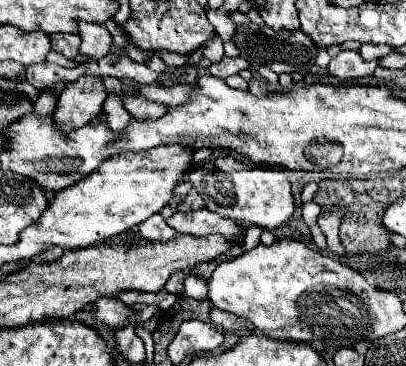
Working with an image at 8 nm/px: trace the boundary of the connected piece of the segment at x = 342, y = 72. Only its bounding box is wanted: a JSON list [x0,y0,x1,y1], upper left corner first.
[328,51,378,83]

